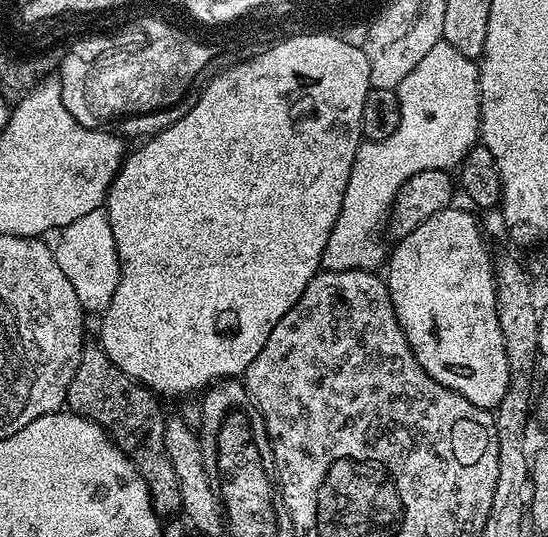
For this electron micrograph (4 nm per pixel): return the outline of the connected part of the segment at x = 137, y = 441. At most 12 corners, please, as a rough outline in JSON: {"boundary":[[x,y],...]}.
{"boundary":[[83,343],[65,407],[144,478],[154,513],[182,510],[155,393]]}

